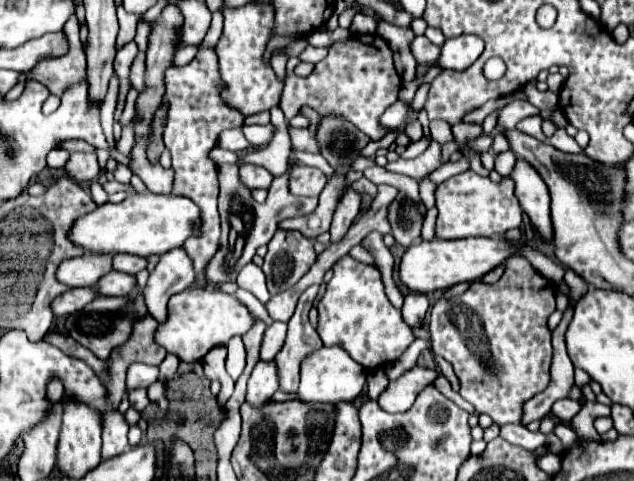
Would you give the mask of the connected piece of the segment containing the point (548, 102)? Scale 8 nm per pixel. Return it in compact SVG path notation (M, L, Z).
M526 84L524 86L524 94L528 96L528 102L534 104L540 110L548 110L548 108L556 108L558 106L558 96L552 92L538 92L536 84Z

